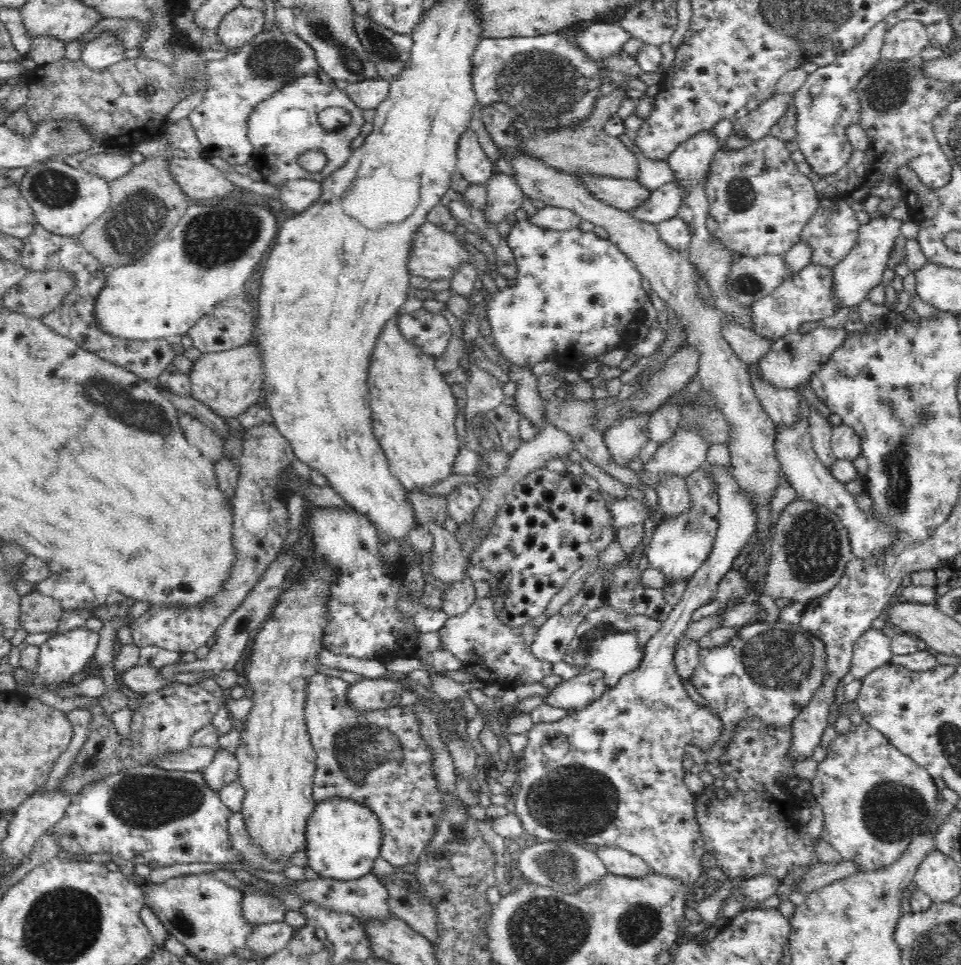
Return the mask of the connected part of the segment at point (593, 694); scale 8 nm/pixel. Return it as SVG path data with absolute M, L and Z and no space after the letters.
M592 669L570 680L563 680L550 690L550 696L544 701L561 709L572 708L577 711L600 698L608 689L604 672Z

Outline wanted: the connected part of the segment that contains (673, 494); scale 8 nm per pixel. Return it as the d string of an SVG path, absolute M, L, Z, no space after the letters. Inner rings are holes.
M666 478L657 489L658 513L661 519L676 517L686 512L690 504L688 488L684 478Z

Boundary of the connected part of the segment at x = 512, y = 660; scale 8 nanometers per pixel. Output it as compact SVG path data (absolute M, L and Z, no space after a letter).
M501 578L494 594L490 592L482 598L476 598L466 610L449 615L444 621L442 628L437 632L440 642L440 650L450 650L458 664L462 674L481 680L485 685L496 684L502 688L502 692L514 690L523 684L544 682L544 678L552 676L553 663L539 659L534 655L532 644L537 639L540 626L527 624L521 627L512 628L500 624L497 617L494 617L496 600L505 598L509 591L509 581Z

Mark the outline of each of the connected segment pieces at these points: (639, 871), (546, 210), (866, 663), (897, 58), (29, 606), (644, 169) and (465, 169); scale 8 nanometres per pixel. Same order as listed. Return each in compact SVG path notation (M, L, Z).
M592 846L609 873L618 876L642 876L650 871L649 866L635 854L618 846Z
M540 205L532 215L526 216L527 223L540 230L567 231L576 228L581 218L569 208Z
M871 628L854 643L849 676L861 680L873 670L888 664L892 655L891 639L881 630Z
M914 20L898 22L885 35L884 46L880 50L880 62L904 62L914 56L920 56L922 50L930 44L926 33L926 26Z
M32 591L20 597L20 608L22 628L30 633L55 631L63 612L54 598L39 591Z
M638 143L629 148L636 157L637 171L633 179L646 191L653 191L673 181L672 171L664 159L652 159L644 154Z
M468 125L461 133L457 142L455 169L472 183L486 182L493 175L492 164L484 153L474 128Z

